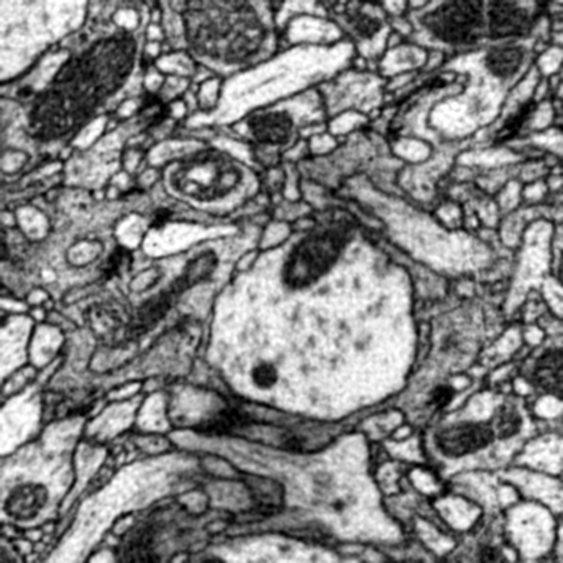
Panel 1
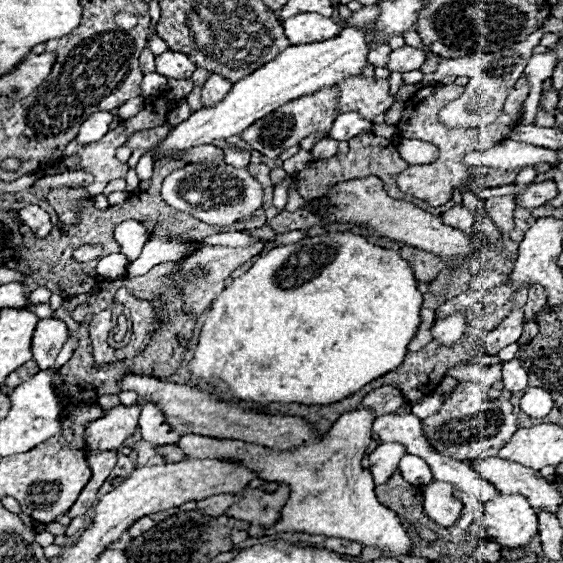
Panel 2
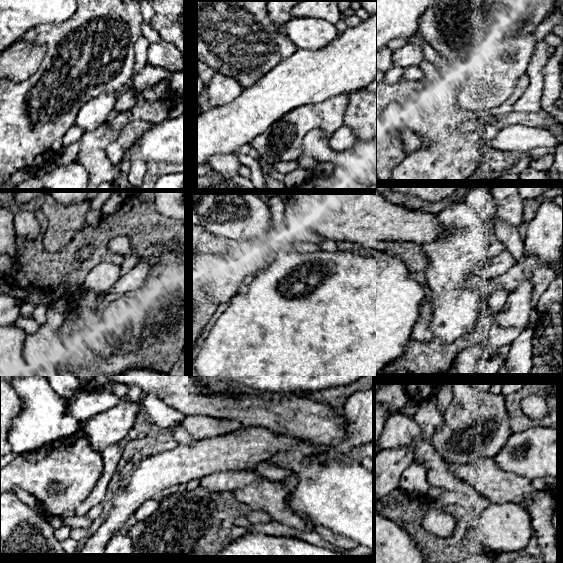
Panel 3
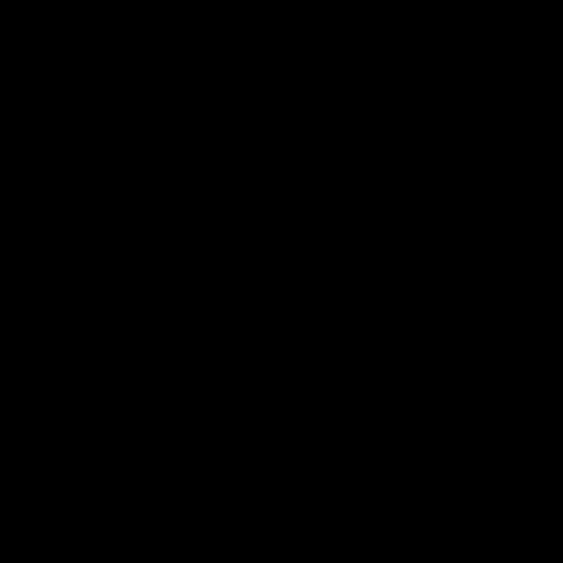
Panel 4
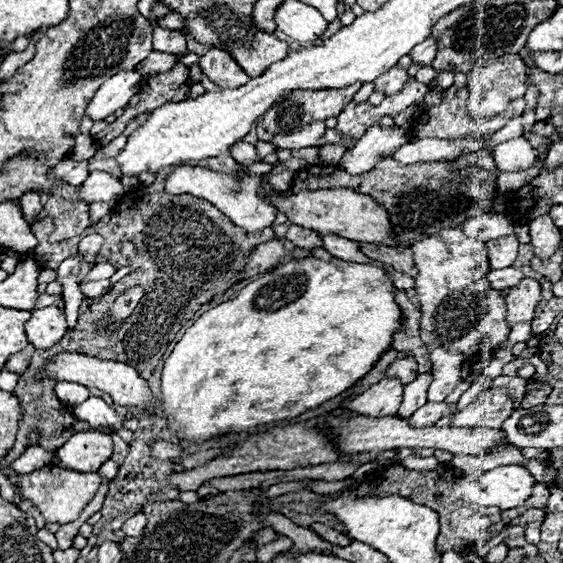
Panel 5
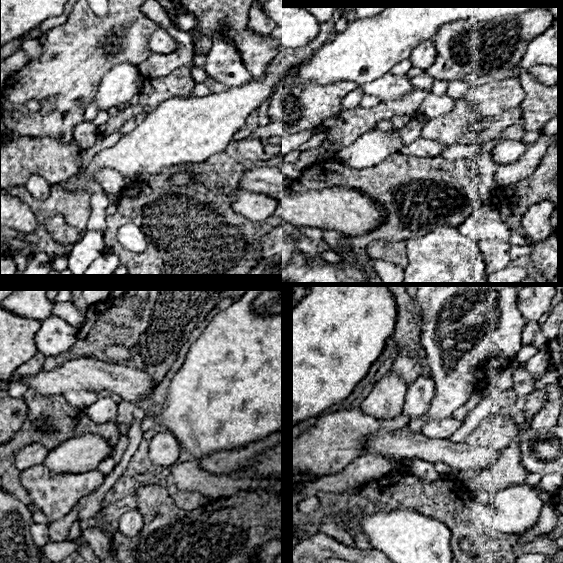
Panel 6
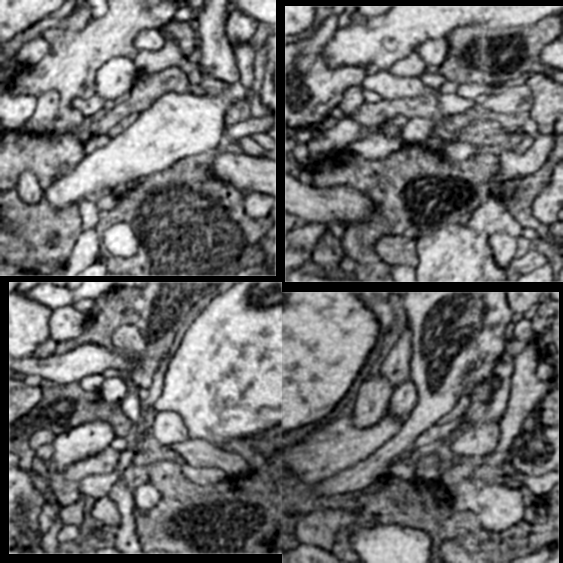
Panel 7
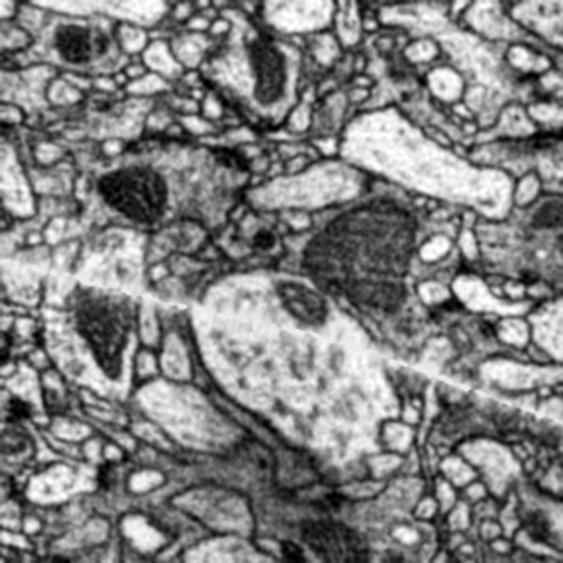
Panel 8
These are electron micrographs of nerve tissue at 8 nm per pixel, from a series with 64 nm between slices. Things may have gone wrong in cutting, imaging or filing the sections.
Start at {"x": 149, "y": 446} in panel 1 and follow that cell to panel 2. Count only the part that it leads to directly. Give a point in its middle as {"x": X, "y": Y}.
{"x": 172, "y": 453}

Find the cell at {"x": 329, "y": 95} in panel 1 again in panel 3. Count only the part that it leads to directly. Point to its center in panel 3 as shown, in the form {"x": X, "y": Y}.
{"x": 366, "y": 112}

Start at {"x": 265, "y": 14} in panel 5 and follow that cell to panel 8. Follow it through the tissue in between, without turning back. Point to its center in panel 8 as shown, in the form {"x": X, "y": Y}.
{"x": 325, "y": 51}

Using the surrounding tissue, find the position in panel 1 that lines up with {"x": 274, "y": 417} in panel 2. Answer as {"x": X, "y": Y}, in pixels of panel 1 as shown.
{"x": 273, "y": 421}

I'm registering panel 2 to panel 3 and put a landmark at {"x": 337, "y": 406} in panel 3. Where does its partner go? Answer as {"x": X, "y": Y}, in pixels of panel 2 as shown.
{"x": 330, "y": 417}

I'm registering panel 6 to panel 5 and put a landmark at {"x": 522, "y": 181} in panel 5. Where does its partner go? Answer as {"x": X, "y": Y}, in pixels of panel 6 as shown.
{"x": 517, "y": 179}

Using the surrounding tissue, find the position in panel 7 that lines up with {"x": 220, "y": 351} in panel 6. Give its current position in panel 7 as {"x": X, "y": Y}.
{"x": 218, "y": 333}

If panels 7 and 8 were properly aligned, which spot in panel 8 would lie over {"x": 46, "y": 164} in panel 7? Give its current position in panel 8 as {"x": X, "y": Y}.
{"x": 510, "y": 172}

